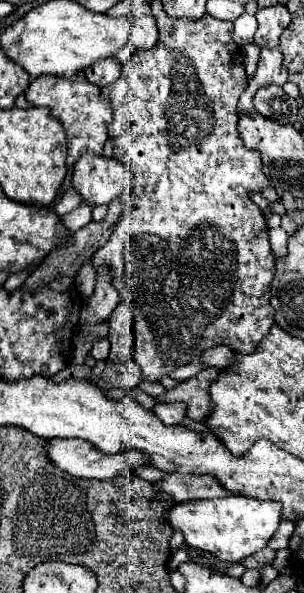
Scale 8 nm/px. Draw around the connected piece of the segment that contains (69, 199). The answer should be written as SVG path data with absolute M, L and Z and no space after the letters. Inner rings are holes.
M66 189L66 191L62 191L62 195L60 195L54 211L62 217L62 215L70 213L72 209L76 209L76 207L80 207L80 205L84 205L84 201L80 199L80 195L78 195L76 191L72 191L72 189Z

